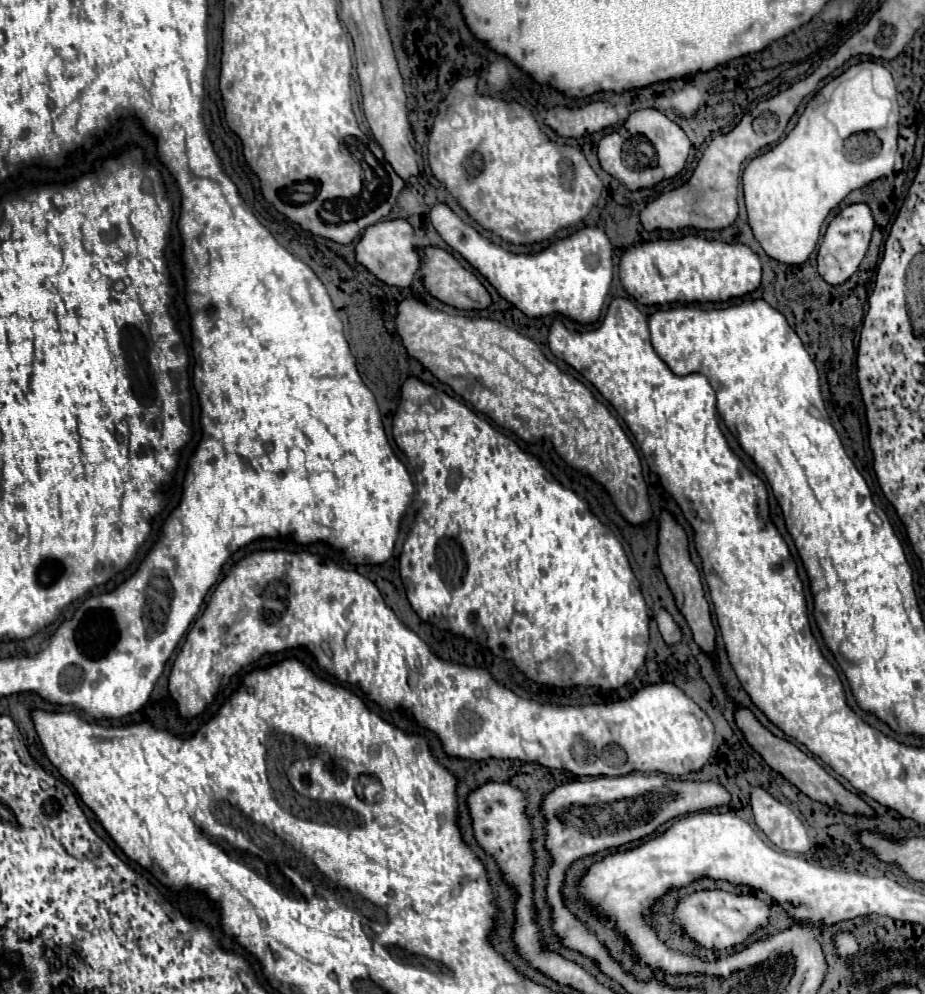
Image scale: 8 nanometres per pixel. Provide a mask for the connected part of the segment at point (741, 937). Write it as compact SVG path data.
M720 889L698 891L688 895L678 903L678 913L676 913L680 925L684 927L690 939L698 941L704 949L716 949L716 951L732 949L736 943L746 941L750 933L754 933L758 927L768 923L768 915L770 907L762 903L758 897L734 895Z

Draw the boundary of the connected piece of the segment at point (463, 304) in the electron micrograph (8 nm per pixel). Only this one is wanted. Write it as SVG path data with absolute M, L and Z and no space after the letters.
M426 247L426 257L422 259L422 279L426 289L440 299L446 305L452 305L460 311L480 311L492 305L492 297L486 291L486 287L480 283L476 273L468 267L464 267L452 253L438 249L438 247Z

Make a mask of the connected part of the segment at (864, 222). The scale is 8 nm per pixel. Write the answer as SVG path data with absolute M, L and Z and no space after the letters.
M848 205L844 207L828 225L826 235L822 239L822 245L818 249L818 271L822 273L822 279L834 285L844 283L860 265L860 261L866 255L870 235L874 229L874 219L868 205Z

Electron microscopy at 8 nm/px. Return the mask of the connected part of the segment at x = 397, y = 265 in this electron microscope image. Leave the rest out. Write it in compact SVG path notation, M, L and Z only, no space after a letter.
M392 219L392 221L380 221L366 229L366 233L356 245L356 259L384 283L394 287L410 287L414 275L420 269L418 249L420 245L416 243L412 223L406 219Z

